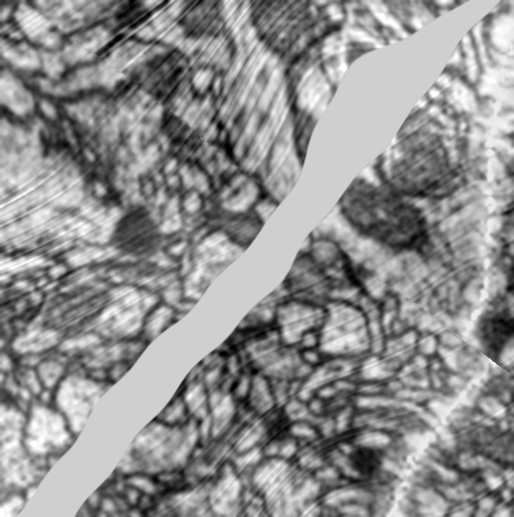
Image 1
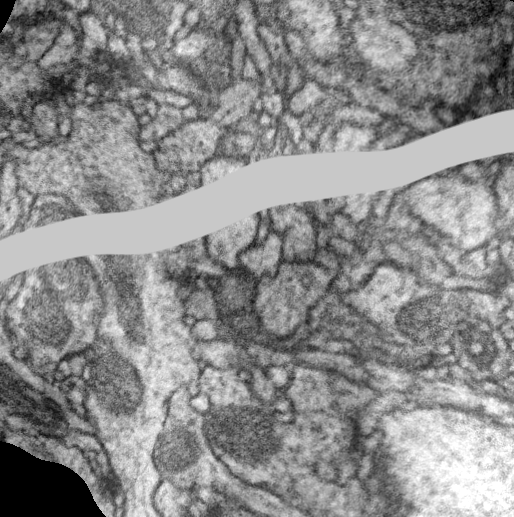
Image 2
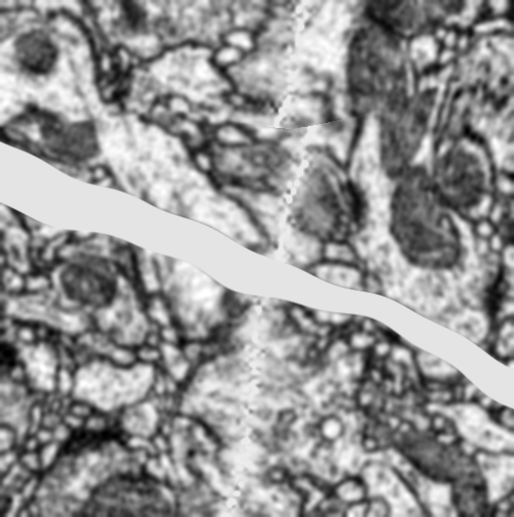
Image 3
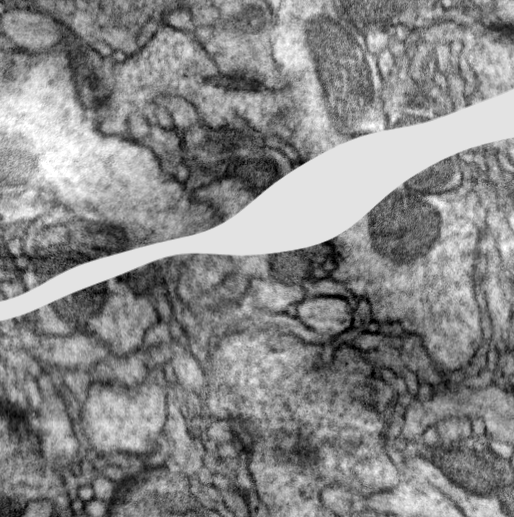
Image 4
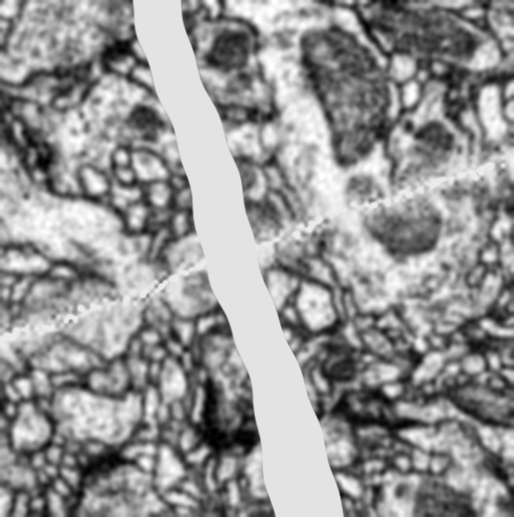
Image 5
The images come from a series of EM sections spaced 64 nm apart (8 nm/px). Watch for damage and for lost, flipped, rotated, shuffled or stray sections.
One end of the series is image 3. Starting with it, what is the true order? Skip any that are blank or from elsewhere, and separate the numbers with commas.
3, 4, 5, 1, 2

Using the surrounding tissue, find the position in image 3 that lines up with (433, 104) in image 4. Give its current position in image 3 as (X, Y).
(490, 139)

